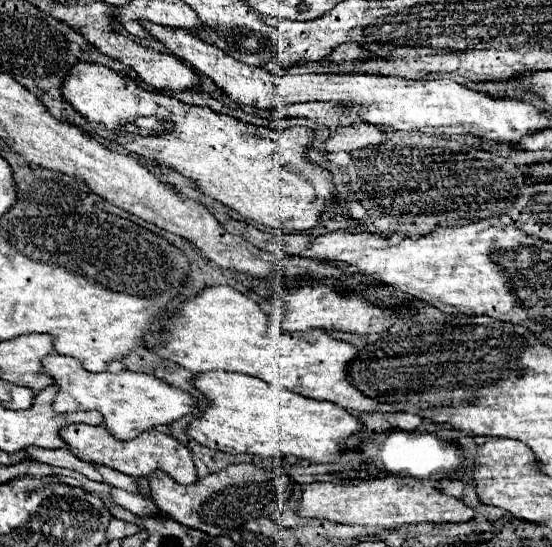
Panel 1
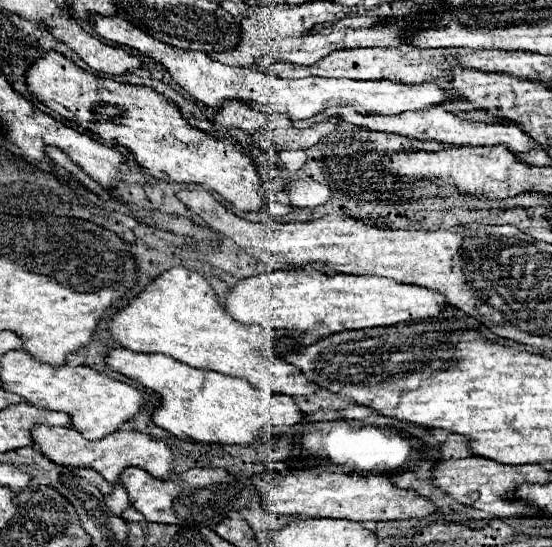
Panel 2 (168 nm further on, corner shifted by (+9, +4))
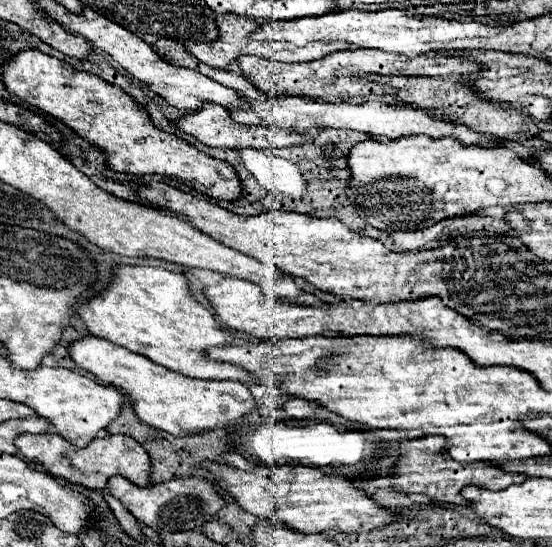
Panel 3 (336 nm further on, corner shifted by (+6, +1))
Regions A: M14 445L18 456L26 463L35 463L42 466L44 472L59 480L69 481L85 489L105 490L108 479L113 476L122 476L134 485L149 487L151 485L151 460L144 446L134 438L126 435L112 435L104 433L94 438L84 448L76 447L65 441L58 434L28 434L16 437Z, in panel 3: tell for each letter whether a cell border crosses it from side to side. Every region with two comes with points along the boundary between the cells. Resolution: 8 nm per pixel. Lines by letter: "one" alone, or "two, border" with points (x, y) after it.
A: one

